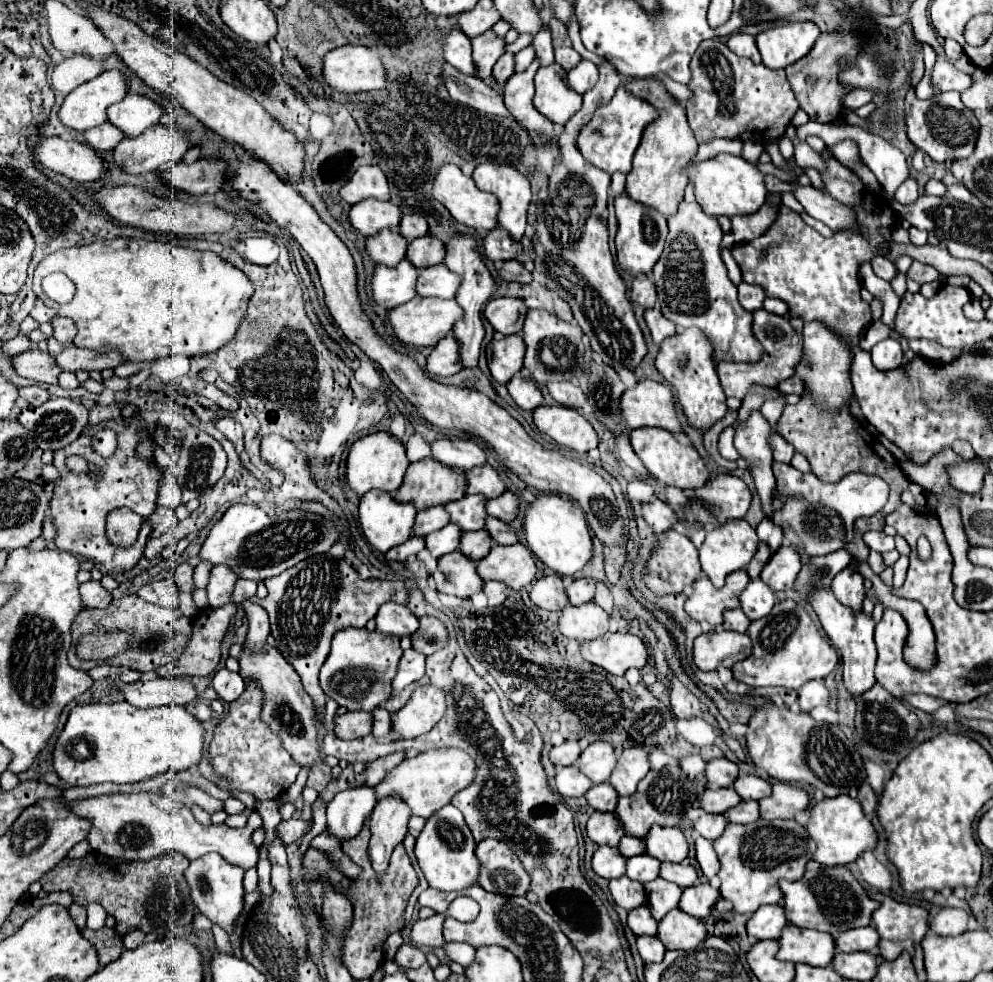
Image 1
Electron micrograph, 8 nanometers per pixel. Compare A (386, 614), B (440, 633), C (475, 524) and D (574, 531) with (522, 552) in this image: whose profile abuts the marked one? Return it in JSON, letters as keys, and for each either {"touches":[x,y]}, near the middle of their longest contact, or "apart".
{"A":"apart","B":"apart","C":"apart","D":{"touches":[530,550]}}

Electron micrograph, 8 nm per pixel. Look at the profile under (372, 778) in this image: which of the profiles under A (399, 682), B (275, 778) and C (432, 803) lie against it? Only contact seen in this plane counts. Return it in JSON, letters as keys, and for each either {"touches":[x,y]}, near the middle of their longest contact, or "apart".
{"A":"apart","B":"apart","C":{"touches":[388,772]}}

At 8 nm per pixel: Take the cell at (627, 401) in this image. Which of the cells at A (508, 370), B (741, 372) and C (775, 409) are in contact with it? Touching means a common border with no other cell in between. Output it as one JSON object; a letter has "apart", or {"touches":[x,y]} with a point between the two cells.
{"A":"apart","B":"apart","C":"apart"}

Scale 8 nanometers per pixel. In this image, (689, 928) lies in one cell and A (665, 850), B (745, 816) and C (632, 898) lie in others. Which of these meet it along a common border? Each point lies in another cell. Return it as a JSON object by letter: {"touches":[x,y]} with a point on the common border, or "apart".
{"A":"apart","B":"apart","C":"apart"}

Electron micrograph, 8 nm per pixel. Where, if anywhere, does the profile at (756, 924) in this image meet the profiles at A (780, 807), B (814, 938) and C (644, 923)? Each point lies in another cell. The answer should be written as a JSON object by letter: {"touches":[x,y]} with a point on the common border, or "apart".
{"A":"apart","B":{"touches":[781,930]},"C":"apart"}

